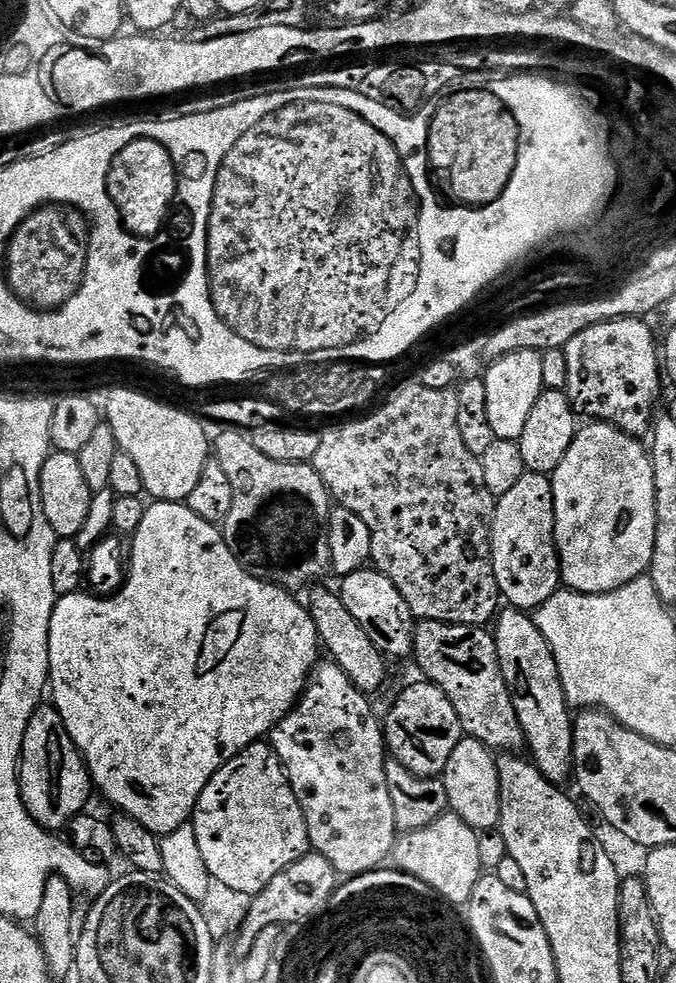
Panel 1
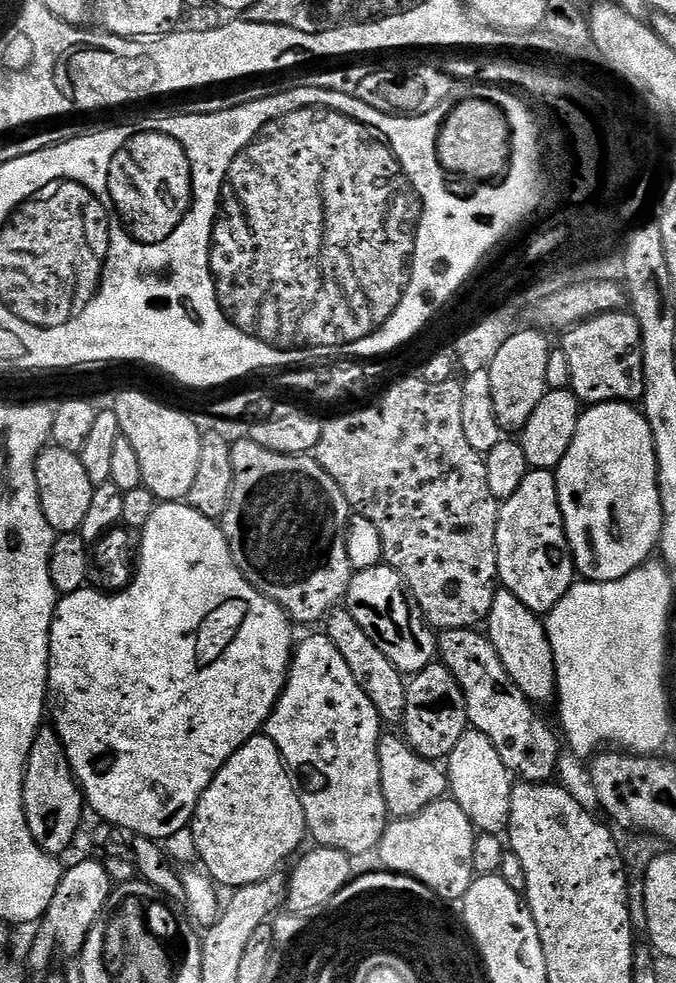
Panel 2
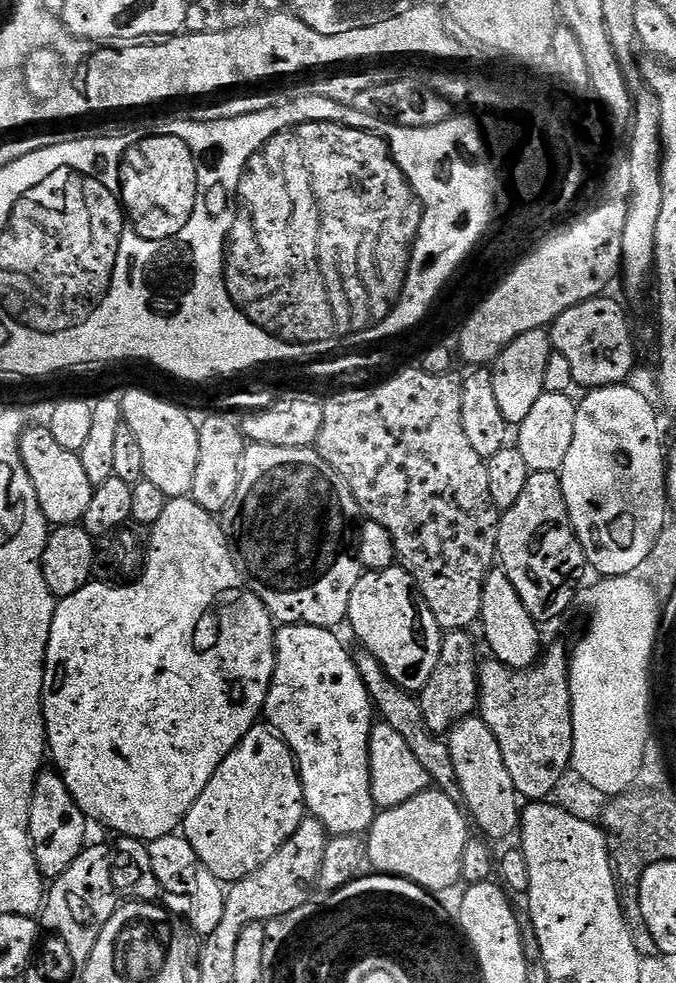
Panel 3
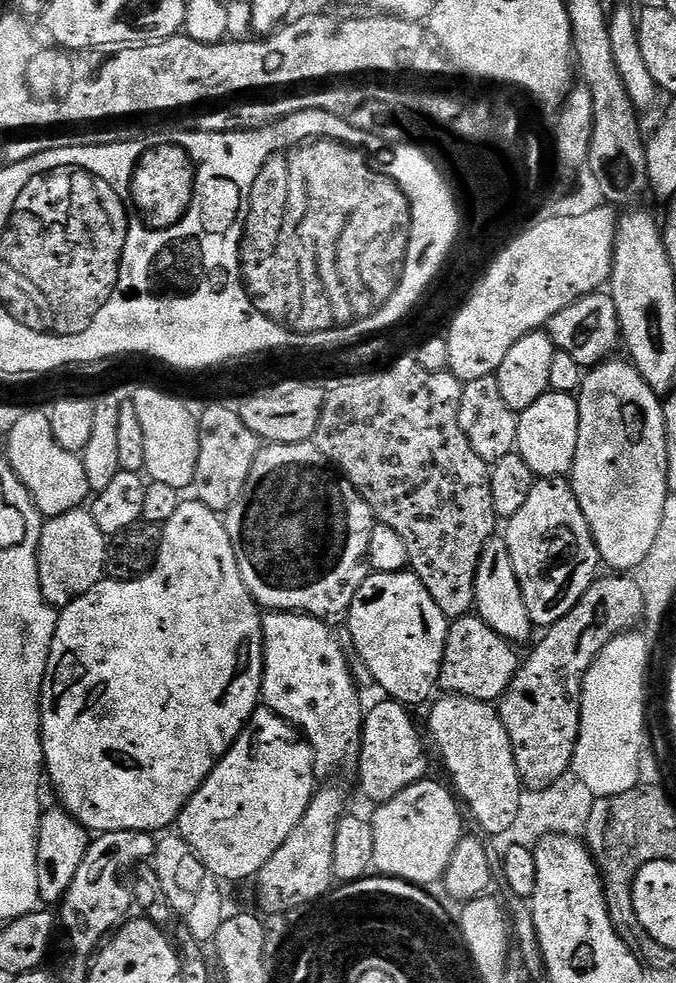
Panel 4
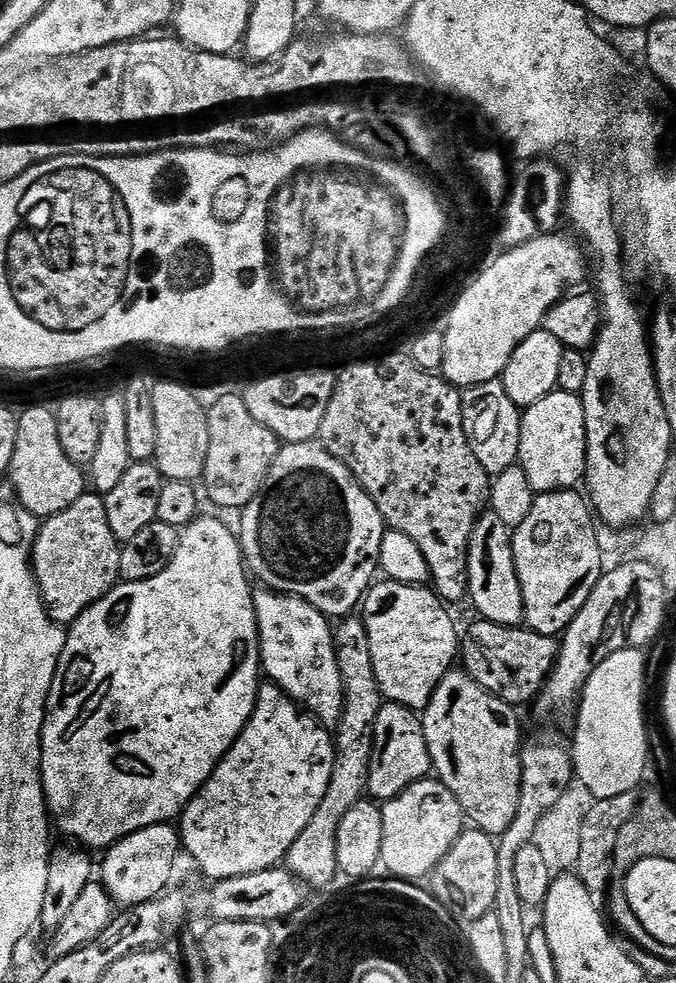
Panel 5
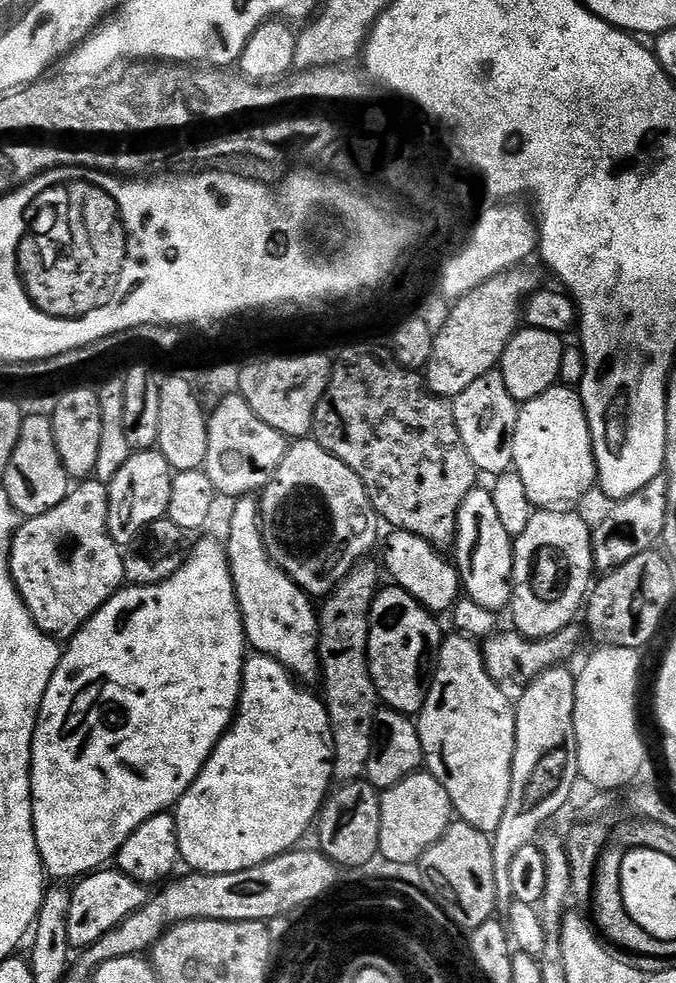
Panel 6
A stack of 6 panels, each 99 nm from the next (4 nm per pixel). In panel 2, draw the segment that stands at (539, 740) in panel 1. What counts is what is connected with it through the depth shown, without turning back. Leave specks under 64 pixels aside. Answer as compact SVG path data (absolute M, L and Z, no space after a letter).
M500 590L494 598L494 606L490 606L490 614L486 621L486 635L494 646L498 658L502 658L502 666L506 674L522 690L522 694L533 704L543 705L543 700L556 696L556 667L554 654L548 641L548 629L545 621L537 613L530 611L514 594Z

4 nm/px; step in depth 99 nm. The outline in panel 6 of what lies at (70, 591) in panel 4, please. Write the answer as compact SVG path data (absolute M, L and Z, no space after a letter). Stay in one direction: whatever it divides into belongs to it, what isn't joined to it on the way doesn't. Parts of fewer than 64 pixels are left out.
M89 478L83 482L77 483L75 487L69 491L66 499L58 502L58 506L54 506L54 510L46 510L46 514L38 514L37 516L27 517L21 523L20 528L16 531L16 537L12 539L12 549L8 555L8 568L12 572L12 580L19 590L24 605L28 608L28 613L34 618L37 626L43 630L47 636L55 638L60 642L67 642L76 635L79 628L85 624L89 618L94 615L121 588L125 587L124 578L124 552L121 545L114 542L114 538L108 529L108 485L95 478Z

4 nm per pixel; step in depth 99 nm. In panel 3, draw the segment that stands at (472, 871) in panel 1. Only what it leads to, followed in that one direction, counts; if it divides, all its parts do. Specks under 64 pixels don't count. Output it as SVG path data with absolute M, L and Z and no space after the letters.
M429 790L402 802L402 806L377 811L376 820L366 833L367 863L377 873L400 877L410 883L441 894L462 880L462 854L470 839L470 820L465 809L456 805L446 794Z

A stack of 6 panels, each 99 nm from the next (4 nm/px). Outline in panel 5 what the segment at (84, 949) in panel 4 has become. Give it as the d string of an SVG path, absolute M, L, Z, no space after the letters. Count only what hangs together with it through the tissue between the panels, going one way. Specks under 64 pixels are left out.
M171 823L155 824L134 831L105 849L102 868L98 870L100 883L110 898L123 909L150 901L169 887L176 848L178 852L180 847L179 831Z

